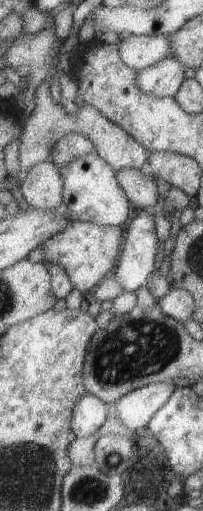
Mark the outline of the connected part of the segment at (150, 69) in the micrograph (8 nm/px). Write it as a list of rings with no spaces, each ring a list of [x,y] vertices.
[[[172,56],[137,71],[137,88],[157,98],[174,97],[185,80],[186,68]]]

